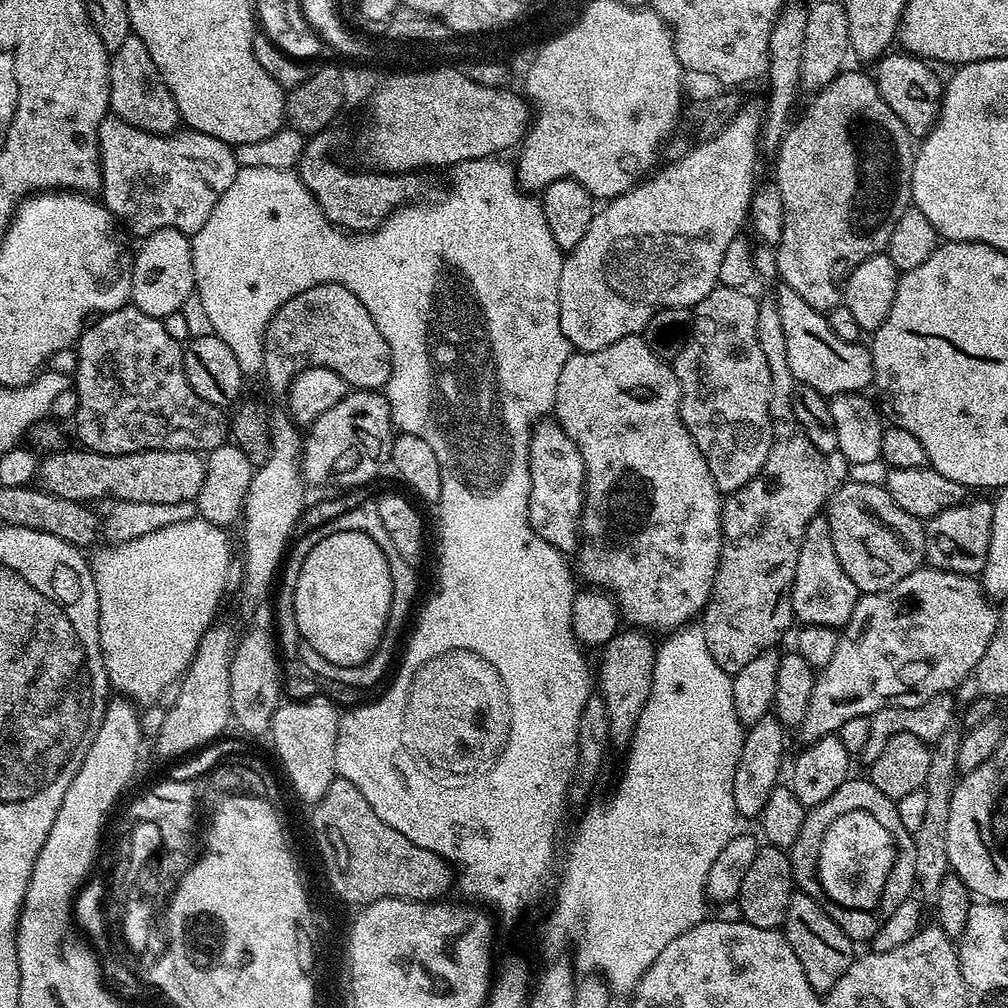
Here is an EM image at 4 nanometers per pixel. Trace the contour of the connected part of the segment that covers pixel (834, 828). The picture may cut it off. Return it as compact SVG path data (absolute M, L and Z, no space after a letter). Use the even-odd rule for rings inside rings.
M861 806L836 813L818 844L816 873L822 890L838 906L867 912L877 909L884 898L886 878L890 878L890 870L898 860L899 846L896 833L871 808Z

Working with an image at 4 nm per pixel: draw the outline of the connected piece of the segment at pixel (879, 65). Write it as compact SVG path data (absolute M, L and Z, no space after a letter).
M892 50L875 61L874 68L874 79L882 98L886 98L886 106L890 106L890 110L902 118L902 126L906 126L913 138L927 136L936 124L942 99L942 80L936 77L932 69L935 67L921 57Z

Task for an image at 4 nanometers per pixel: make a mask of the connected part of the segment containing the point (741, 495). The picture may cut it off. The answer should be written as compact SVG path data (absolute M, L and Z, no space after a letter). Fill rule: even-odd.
M761 299L758 310L758 346L770 366L770 418L772 419L772 445L770 454L758 474L746 486L731 493L720 509L720 561L714 578L708 605L702 613L702 627L706 646L723 672L735 674L749 665L763 652L775 649L784 631L794 624L792 614L792 583L798 566L798 550L802 550L802 538L806 526L815 516L821 515L830 495L830 479L827 474L825 453L810 442L806 430L794 415L792 395L796 389L794 374L786 362L786 333L782 330L782 314L775 299Z

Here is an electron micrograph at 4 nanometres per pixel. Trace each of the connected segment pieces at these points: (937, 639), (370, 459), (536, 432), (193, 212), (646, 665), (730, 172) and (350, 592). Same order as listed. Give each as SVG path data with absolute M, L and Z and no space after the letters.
M931 566L914 569L902 582L884 592L861 595L850 622L840 632L834 658L816 672L810 706L798 729L801 741L812 744L818 738L839 733L842 722L850 718L871 718L883 708L922 706L922 702L938 694L959 689L970 670L978 666L978 658L986 654L986 646L990 646L990 638L996 633L997 615L997 605L985 596L976 576L963 576Z
M352 390L307 429L302 440L302 475L309 485L333 480L340 490L371 484L392 455L394 425L387 395Z
M545 418L532 430L530 438L530 502L528 503L528 524L546 538L550 546L565 554L575 553L581 542L580 515L584 513L584 463L580 448L566 434L555 419Z
M111 114L104 117L102 126L98 126L98 146L99 191L104 192L102 203L113 217L125 229L128 227L137 238L146 237L163 228L173 228L185 234L195 234L202 230L202 226L206 226L206 218L210 218L210 210L218 206L218 198L222 198L230 182L234 182L234 174L238 167L233 145L218 138L210 138L210 134L177 130L169 135L159 136L146 130L138 130L122 118Z
M621 630L616 633L610 642L605 644L600 656L600 688L599 695L603 696L608 707L608 718L612 721L608 735L613 745L627 745L631 741L632 733L636 730L636 724L640 720L642 710L646 706L646 698L652 696L652 679L654 678L654 666L656 665L657 645L652 645L653 637L644 630Z
M749 99L717 136L697 143L693 152L666 165L661 172L653 171L635 188L607 201L592 217L582 242L565 255L562 278L558 278L558 322L575 351L602 350L602 346L610 346L618 338L643 333L658 310L691 309L720 283L718 266L722 266L726 246L741 235L740 227L743 224L745 227L748 220L752 193L758 187L756 155L762 152L761 108L761 101L759 104Z
M346 530L322 538L306 554L294 586L293 614L300 640L338 666L354 666L371 658L390 614L390 566L386 554L361 532Z

